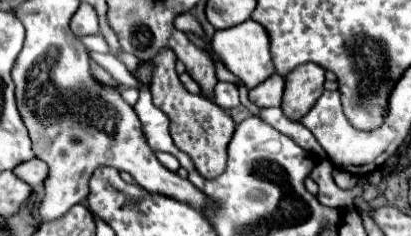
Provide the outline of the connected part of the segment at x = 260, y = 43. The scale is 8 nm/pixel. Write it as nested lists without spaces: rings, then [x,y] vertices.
[[[247,19],[245,23],[223,29],[223,31],[215,31],[215,35],[211,39],[211,47],[219,55],[223,65],[233,75],[237,75],[247,85],[247,89],[253,89],[255,85],[259,85],[261,81],[265,81],[267,77],[271,77],[275,73],[273,61],[271,61],[271,55],[269,55],[267,31],[259,23],[255,23],[253,19]]]

